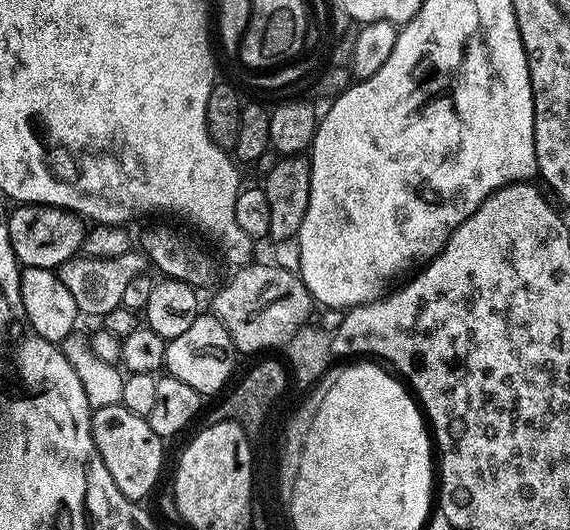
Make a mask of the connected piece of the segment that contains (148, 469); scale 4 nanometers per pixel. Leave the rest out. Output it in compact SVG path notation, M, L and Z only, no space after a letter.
M121 403L96 409L92 413L89 426L93 435L93 445L99 450L99 458L103 458L103 466L107 466L107 474L115 478L115 486L119 486L119 490L128 500L144 501L144 496L156 486L157 479L161 476L161 463L165 460L165 448L161 445L164 444L163 437L151 430L146 417L131 414L131 410L124 408Z

